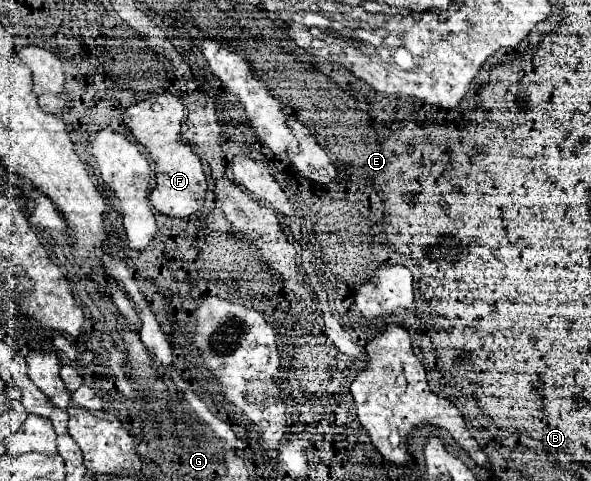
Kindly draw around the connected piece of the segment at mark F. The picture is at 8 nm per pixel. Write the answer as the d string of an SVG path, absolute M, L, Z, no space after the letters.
M156 95L152 99L130 105L124 111L124 123L130 127L136 141L150 151L156 163L158 185L150 193L150 201L164 215L166 211L172 211L172 217L176 219L184 219L196 213L202 207L208 191L200 157L192 151L188 143L182 141L182 117L184 117L184 103L174 95Z

